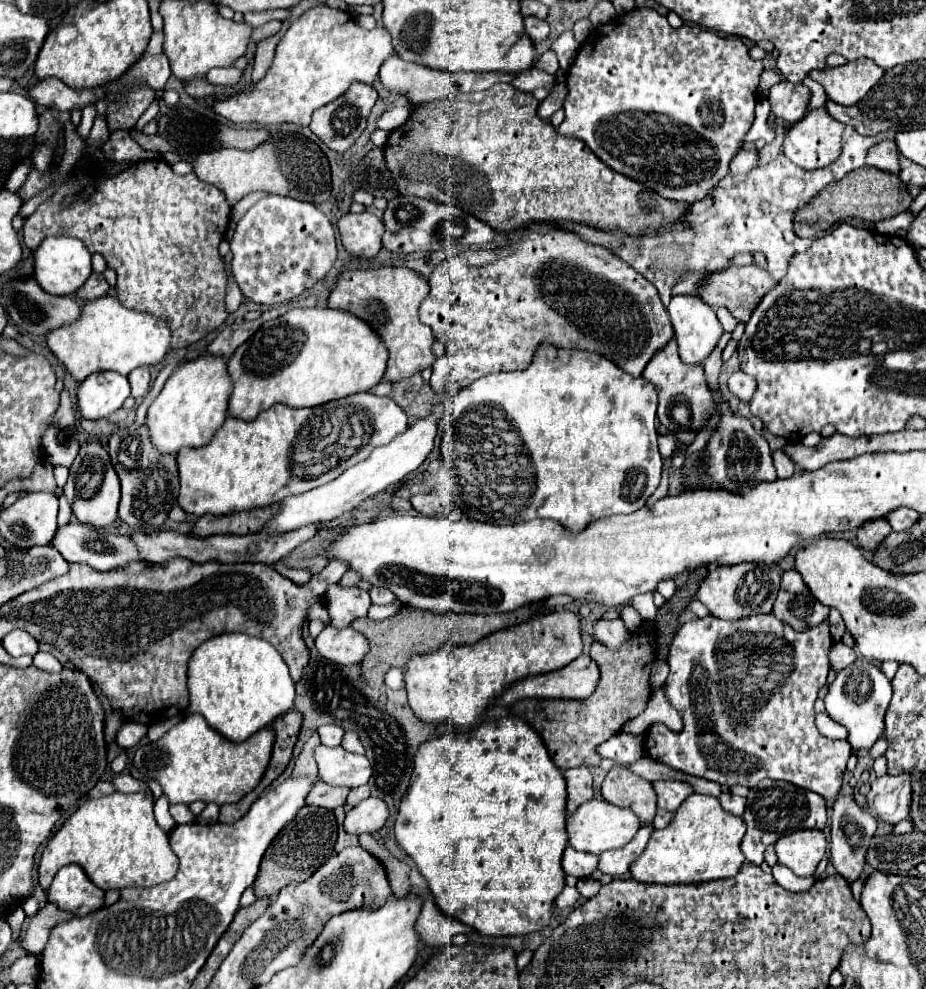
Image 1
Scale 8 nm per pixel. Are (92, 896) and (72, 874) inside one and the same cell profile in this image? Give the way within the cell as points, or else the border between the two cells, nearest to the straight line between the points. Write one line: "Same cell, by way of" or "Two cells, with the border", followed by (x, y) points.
Same cell, by way of (91, 891), (79, 876)

